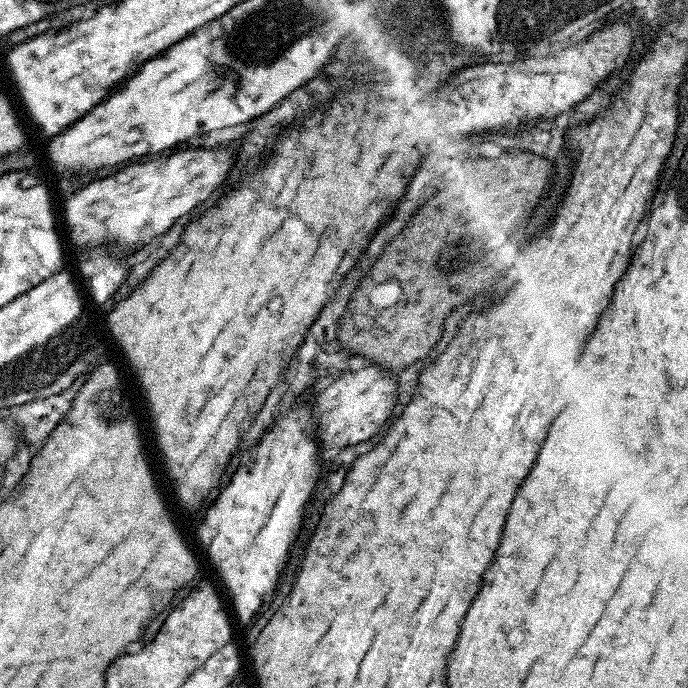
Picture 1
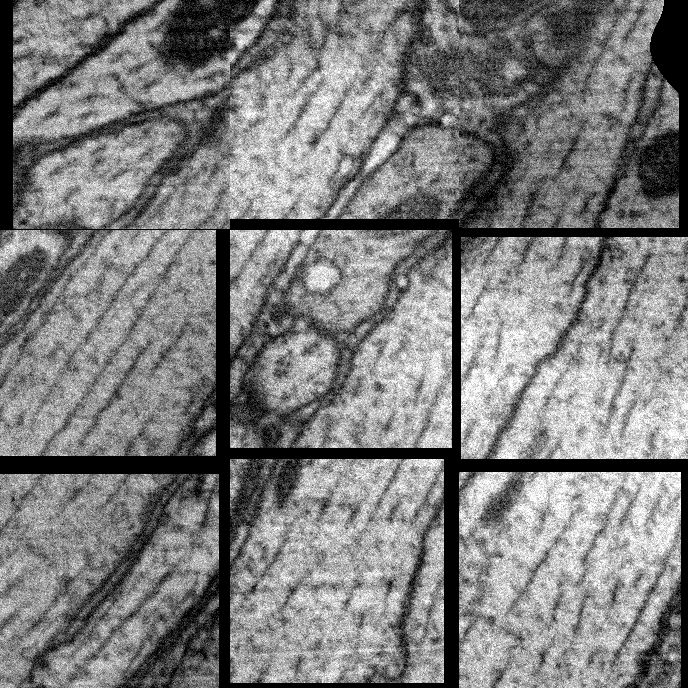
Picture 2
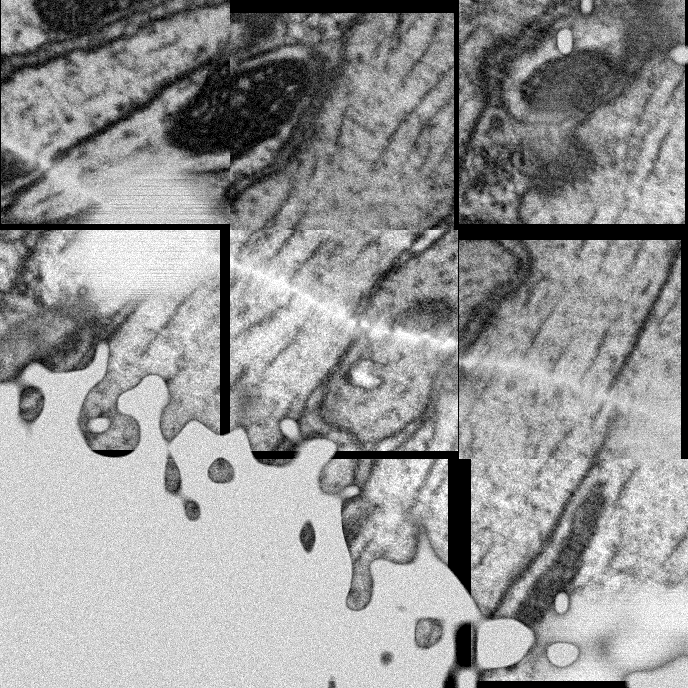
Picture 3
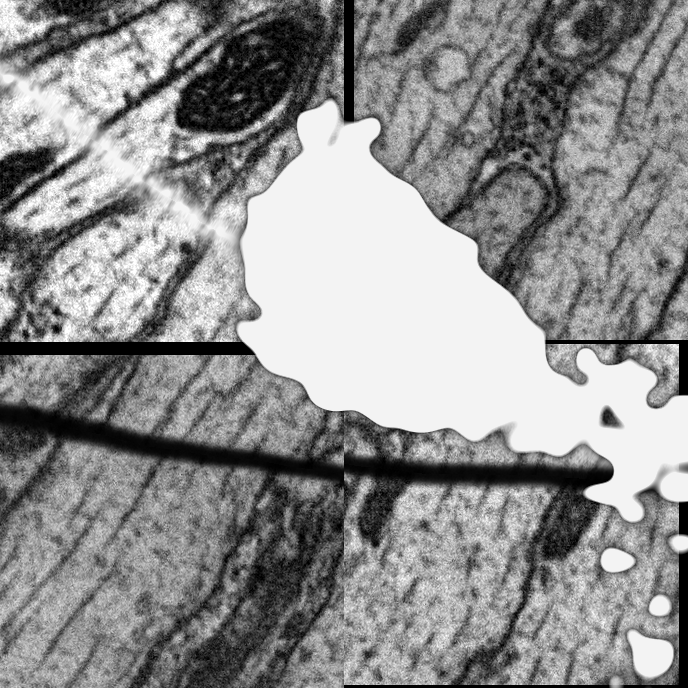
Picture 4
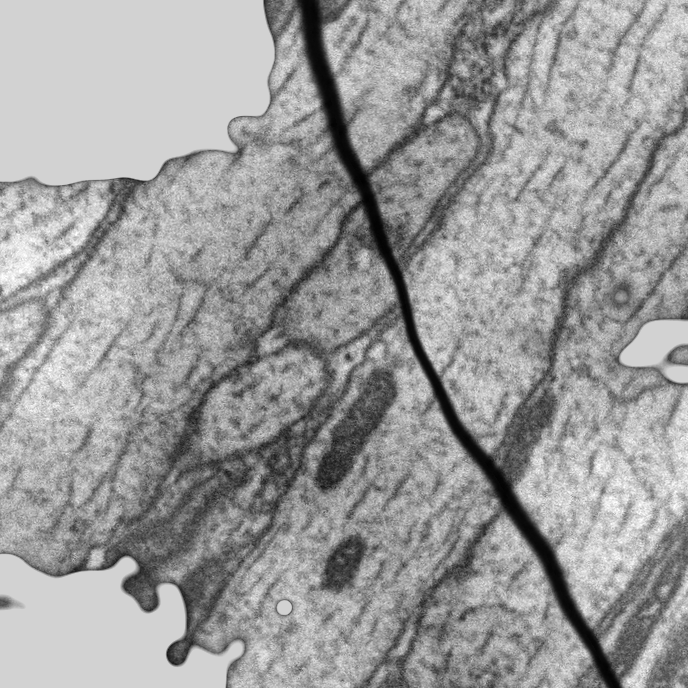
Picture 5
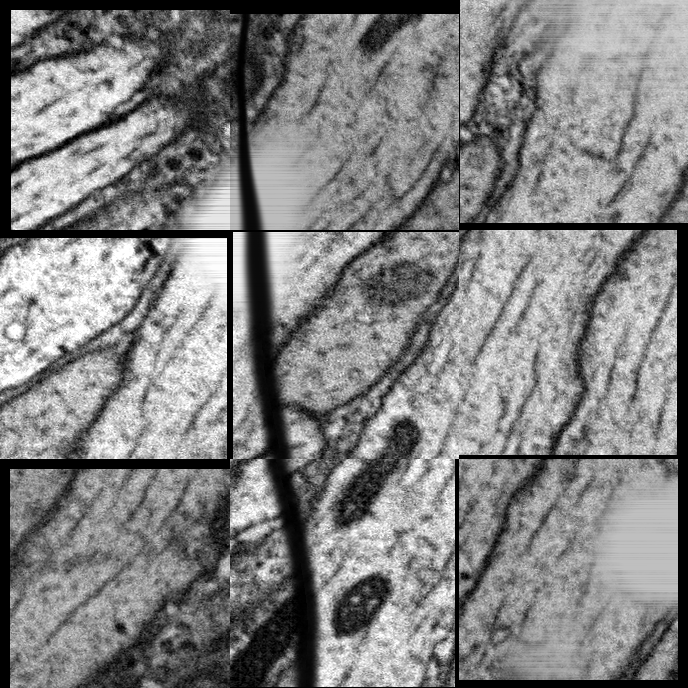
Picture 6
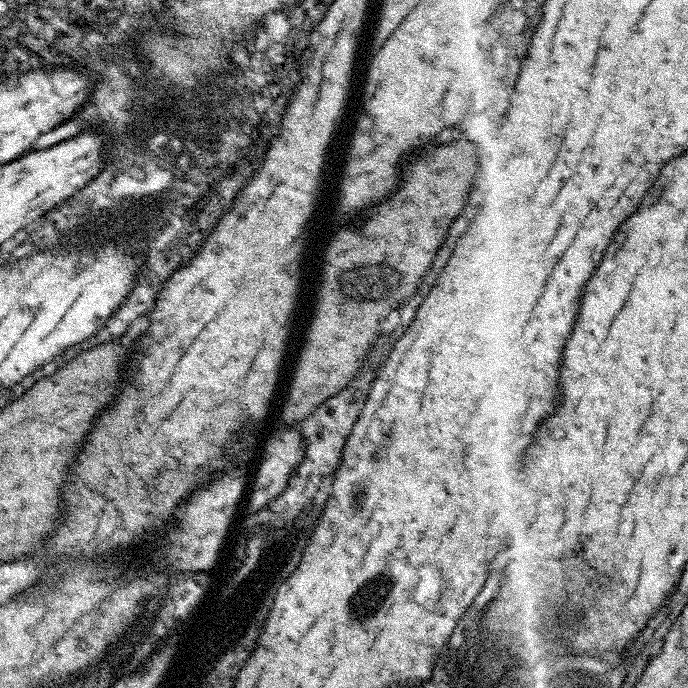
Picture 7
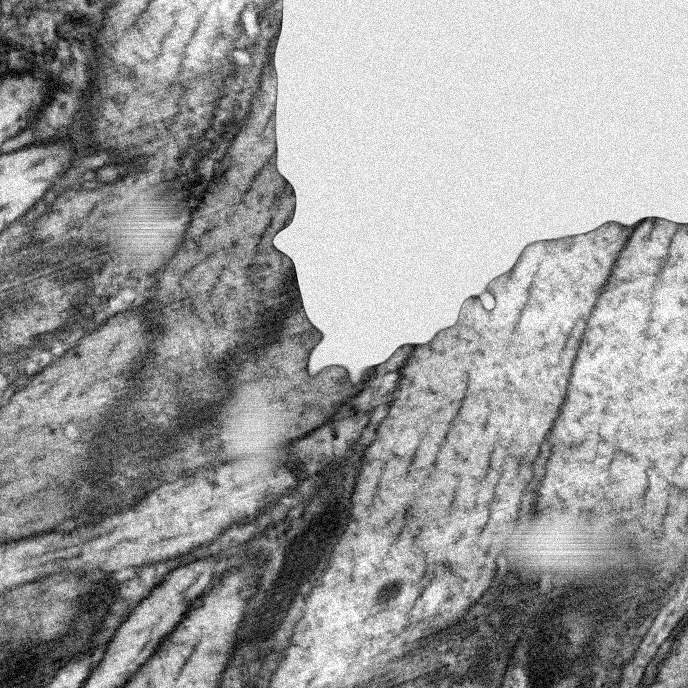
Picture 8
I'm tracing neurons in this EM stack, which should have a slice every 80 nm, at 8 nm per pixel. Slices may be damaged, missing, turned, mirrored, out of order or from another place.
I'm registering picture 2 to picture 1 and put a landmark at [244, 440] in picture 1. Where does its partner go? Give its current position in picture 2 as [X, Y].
[206, 395]

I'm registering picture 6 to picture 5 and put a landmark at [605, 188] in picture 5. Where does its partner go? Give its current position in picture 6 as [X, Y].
[644, 209]

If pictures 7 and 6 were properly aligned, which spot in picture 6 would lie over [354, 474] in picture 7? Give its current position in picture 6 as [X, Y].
[358, 473]

